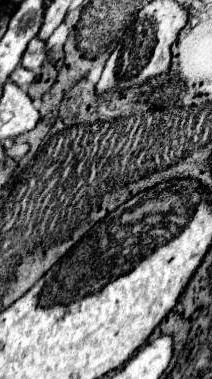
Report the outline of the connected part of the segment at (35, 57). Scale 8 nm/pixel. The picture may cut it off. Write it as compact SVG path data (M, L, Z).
M32 38L28 42L28 48L26 48L20 64L28 70L38 70L46 62L46 58L48 58L46 44L42 44L42 40L38 40L38 38Z

